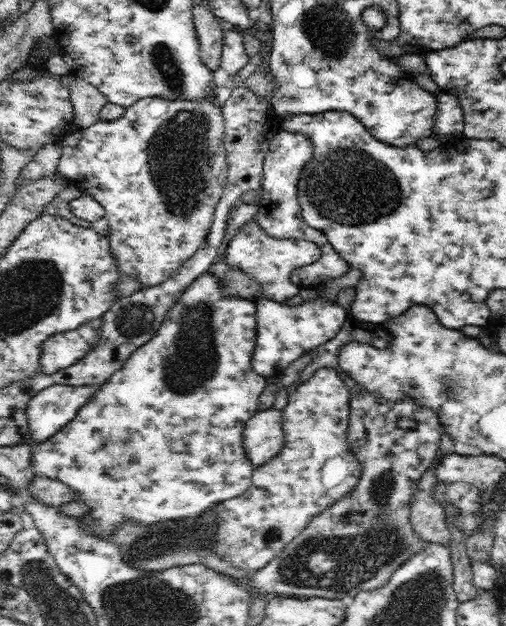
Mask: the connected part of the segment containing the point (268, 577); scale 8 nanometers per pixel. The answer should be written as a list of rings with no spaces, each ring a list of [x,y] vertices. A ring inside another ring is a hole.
[[[351,377],[343,378],[343,381],[351,394],[347,441],[355,459],[361,463],[359,482],[349,494],[314,516],[307,528],[287,544],[279,556],[253,573],[248,587],[259,597],[268,593],[281,597],[323,597],[343,601],[349,606],[358,592],[382,587],[399,566],[428,545],[417,537],[410,523],[410,506],[421,475],[433,464],[440,449],[442,426],[437,413],[431,407],[409,399],[363,402],[363,388],[355,386]]]

